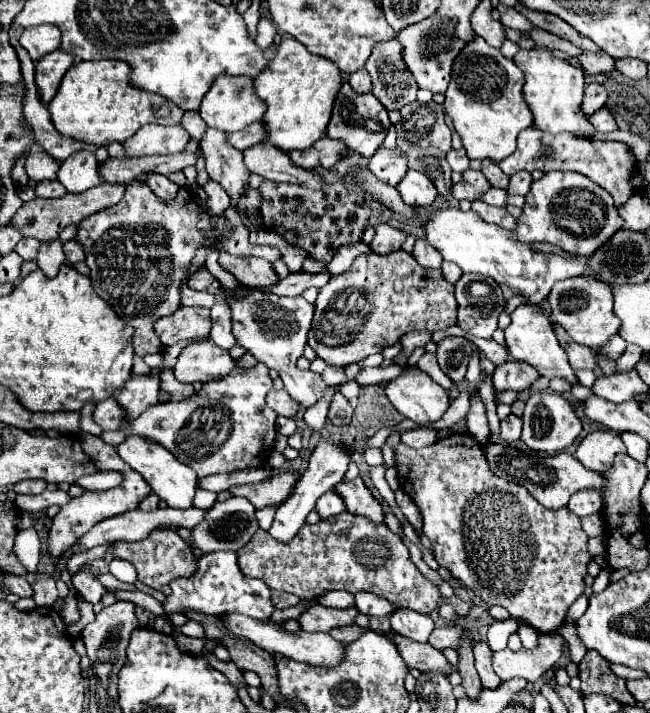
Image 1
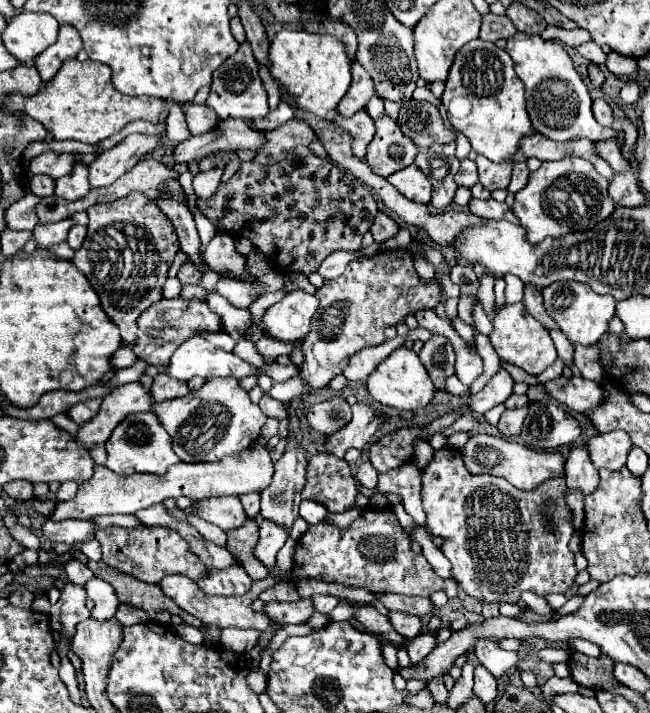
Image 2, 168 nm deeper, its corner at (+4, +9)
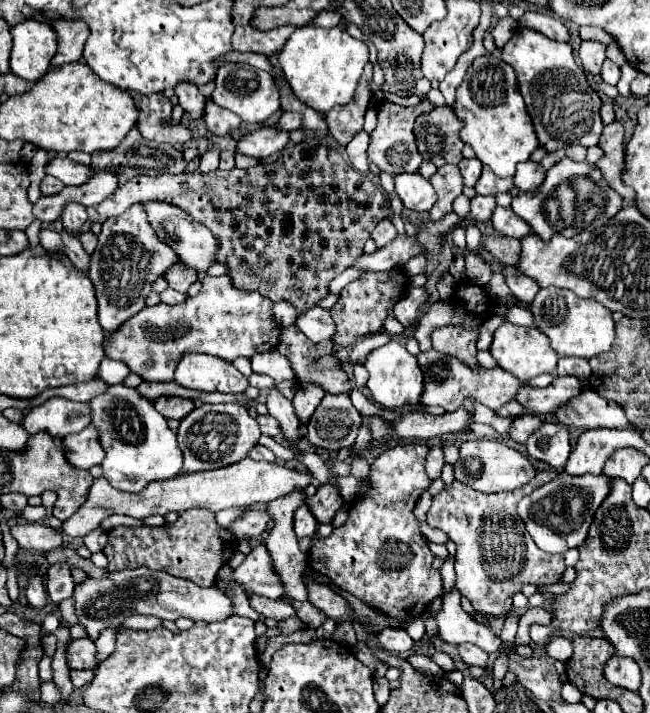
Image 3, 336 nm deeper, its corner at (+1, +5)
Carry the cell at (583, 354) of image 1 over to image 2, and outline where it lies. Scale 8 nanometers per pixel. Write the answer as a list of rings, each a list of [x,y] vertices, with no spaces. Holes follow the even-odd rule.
[[[524,286],[524,306],[526,306],[526,310],[528,310],[544,328],[560,330],[560,328],[556,326],[556,322],[552,322],[552,318],[550,318],[548,312],[544,310],[542,294],[540,294],[540,290],[536,290],[536,286]]]

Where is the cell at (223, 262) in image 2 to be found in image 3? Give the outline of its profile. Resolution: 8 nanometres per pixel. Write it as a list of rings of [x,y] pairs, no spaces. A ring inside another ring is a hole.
[[[143,202],[143,208],[147,212],[147,222],[155,230],[157,238],[161,242],[165,242],[167,246],[171,246],[173,252],[177,254],[177,258],[183,264],[195,268],[197,272],[205,272],[209,266],[213,266],[211,258],[213,258],[219,242],[217,242],[217,238],[205,226],[201,226],[191,216],[187,216],[185,210],[181,210],[175,204],[169,204],[169,202]]]

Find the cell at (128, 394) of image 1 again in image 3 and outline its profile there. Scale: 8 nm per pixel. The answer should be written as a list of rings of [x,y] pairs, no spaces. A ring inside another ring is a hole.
[[[87,426],[79,434],[69,434],[63,438],[63,454],[67,462],[79,470],[89,470],[91,466],[101,464],[105,458],[93,426]]]

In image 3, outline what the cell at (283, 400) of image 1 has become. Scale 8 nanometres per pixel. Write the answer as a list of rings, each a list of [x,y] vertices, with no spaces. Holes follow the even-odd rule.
[[[269,414],[267,416],[257,416],[257,422],[259,422],[259,430],[265,434],[265,436],[279,436],[281,434],[281,426],[279,422],[275,422],[275,418],[271,418]]]

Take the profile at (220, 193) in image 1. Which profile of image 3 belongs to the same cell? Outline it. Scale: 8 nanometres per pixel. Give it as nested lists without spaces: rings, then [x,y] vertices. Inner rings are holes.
[[[211,148],[201,154],[201,172],[213,172],[219,166],[219,148]]]

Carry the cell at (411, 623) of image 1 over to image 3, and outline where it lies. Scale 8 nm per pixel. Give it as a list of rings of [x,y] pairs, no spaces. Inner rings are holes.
[[[385,628],[379,636],[377,636],[379,644],[383,650],[387,652],[397,652],[397,654],[403,654],[403,652],[409,652],[413,648],[413,640],[411,636],[405,632],[405,630],[399,630],[399,628]]]

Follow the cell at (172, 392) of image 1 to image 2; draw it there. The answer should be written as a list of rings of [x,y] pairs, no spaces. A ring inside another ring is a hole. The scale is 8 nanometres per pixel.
[[[166,372],[162,374],[156,374],[154,376],[154,382],[152,382],[152,388],[150,388],[150,394],[156,402],[162,402],[162,400],[168,400],[168,398],[178,398],[178,396],[184,396],[188,394],[190,388],[186,382],[180,382],[180,380],[174,380],[172,376],[168,376]]]

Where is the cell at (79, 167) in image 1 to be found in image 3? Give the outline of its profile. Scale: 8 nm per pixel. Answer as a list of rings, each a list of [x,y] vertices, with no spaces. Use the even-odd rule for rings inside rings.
[[[71,204],[67,206],[67,210],[63,210],[63,230],[67,230],[71,236],[79,236],[85,222],[87,222],[87,210],[79,204]]]

